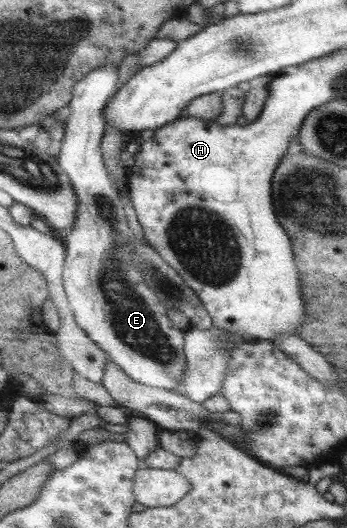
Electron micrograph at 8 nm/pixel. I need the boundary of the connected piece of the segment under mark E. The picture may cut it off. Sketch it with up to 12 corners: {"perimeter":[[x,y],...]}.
{"perimeter":[[119,65],[73,88],[60,165],[78,325],[132,381],[175,391],[183,335],[132,266],[103,164]]}

